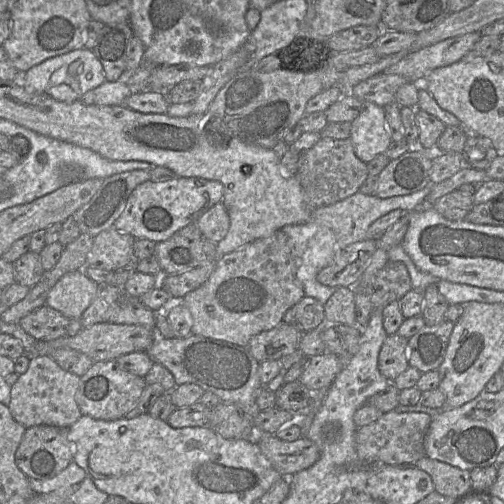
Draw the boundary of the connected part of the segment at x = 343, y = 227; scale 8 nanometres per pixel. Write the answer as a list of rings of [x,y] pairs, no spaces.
[[[429,183],[423,189],[412,194],[392,196],[389,198],[379,198],[376,195],[366,195],[358,191],[353,195],[336,203],[314,208],[309,220],[304,223],[286,225],[282,227],[280,230],[287,235],[288,245],[293,251],[293,256],[298,266],[297,278],[303,285],[305,296],[315,298],[322,304],[325,304],[327,300],[331,297],[331,295],[334,293],[335,289],[339,287],[331,287],[321,284],[317,280],[317,274],[321,269],[328,266],[332,262],[335,253],[352,243],[365,240],[367,237],[367,230],[369,226],[379,217],[395,209],[401,209],[404,211],[414,210],[414,208],[418,204],[422,203],[428,196],[431,191],[432,184],[435,183]]]

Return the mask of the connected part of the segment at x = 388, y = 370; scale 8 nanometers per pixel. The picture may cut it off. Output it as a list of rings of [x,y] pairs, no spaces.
[[[388,335],[384,341],[379,357],[378,367],[383,376],[393,382],[410,366],[407,360],[408,339],[399,335]]]

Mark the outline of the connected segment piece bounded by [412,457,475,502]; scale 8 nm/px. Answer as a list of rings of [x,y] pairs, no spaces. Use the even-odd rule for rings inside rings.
[[[424,457],[413,468],[430,475],[437,493],[454,498],[458,502],[475,488],[471,487],[470,472],[444,462]]]

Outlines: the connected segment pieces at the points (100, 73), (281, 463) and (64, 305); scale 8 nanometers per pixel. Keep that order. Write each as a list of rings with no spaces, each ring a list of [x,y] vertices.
[[[78,49],[59,55],[33,66],[25,73],[20,73],[19,84],[28,91],[47,94],[52,98],[71,103],[81,100],[90,90],[106,82],[103,66],[91,49]]]
[[[273,434],[254,438],[271,466],[282,476],[291,476],[313,465],[320,457],[319,446],[307,437],[288,442]]]
[[[84,270],[70,272],[50,290],[45,305],[59,311],[70,320],[80,319],[95,299],[100,287]]]

